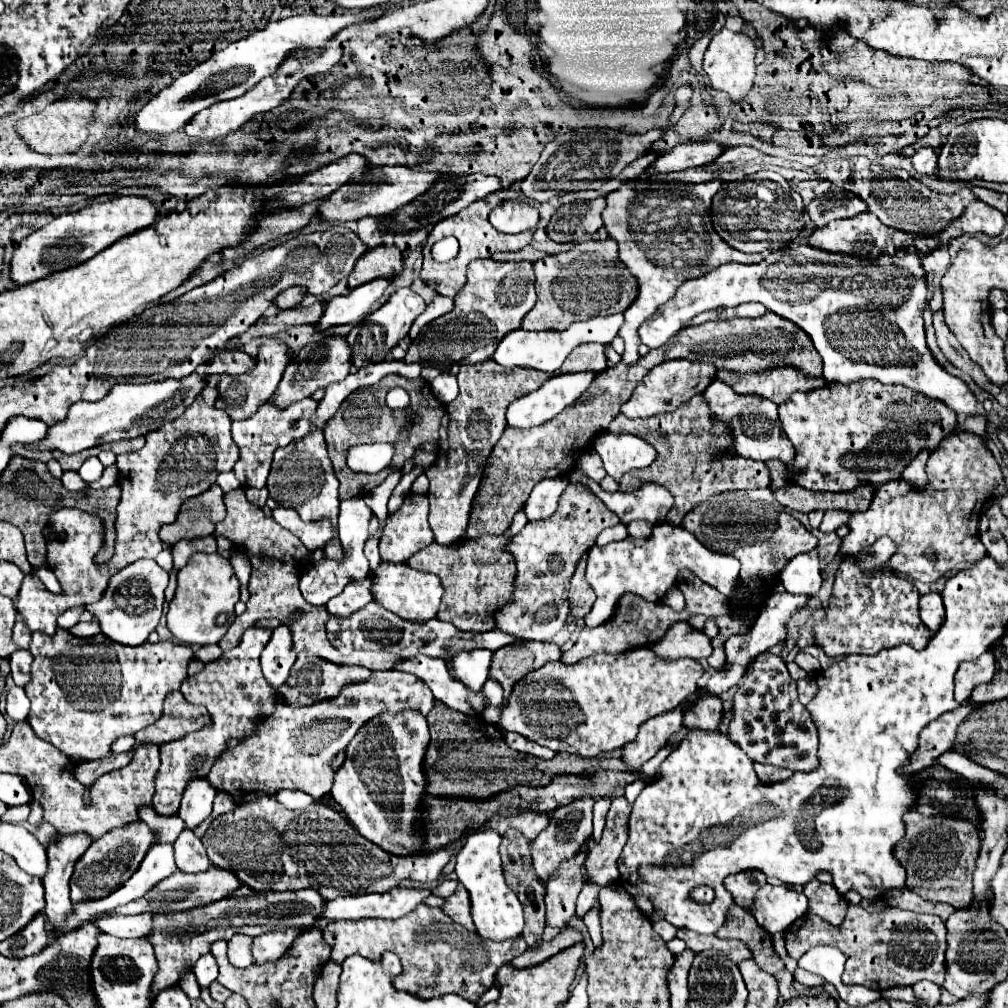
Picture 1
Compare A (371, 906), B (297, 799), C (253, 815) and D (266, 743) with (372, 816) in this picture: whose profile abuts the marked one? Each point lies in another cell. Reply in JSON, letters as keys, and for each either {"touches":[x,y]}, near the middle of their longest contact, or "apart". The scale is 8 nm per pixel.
{"A":"apart","B":"apart","C":{"touches":[375,843]},"D":{"touches":[382,714]}}

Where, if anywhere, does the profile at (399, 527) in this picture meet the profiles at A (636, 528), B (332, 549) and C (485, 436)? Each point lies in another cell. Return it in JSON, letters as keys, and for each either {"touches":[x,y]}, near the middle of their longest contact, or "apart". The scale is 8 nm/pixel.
{"A":"apart","B":"apart","C":{"touches":[428,518]}}

